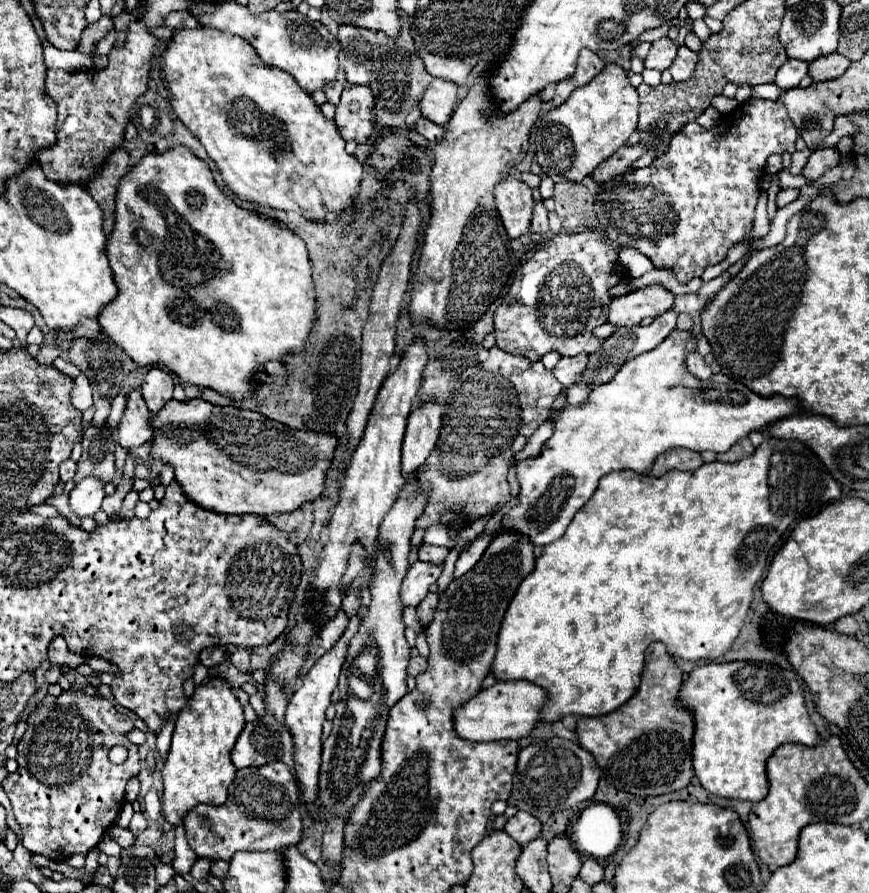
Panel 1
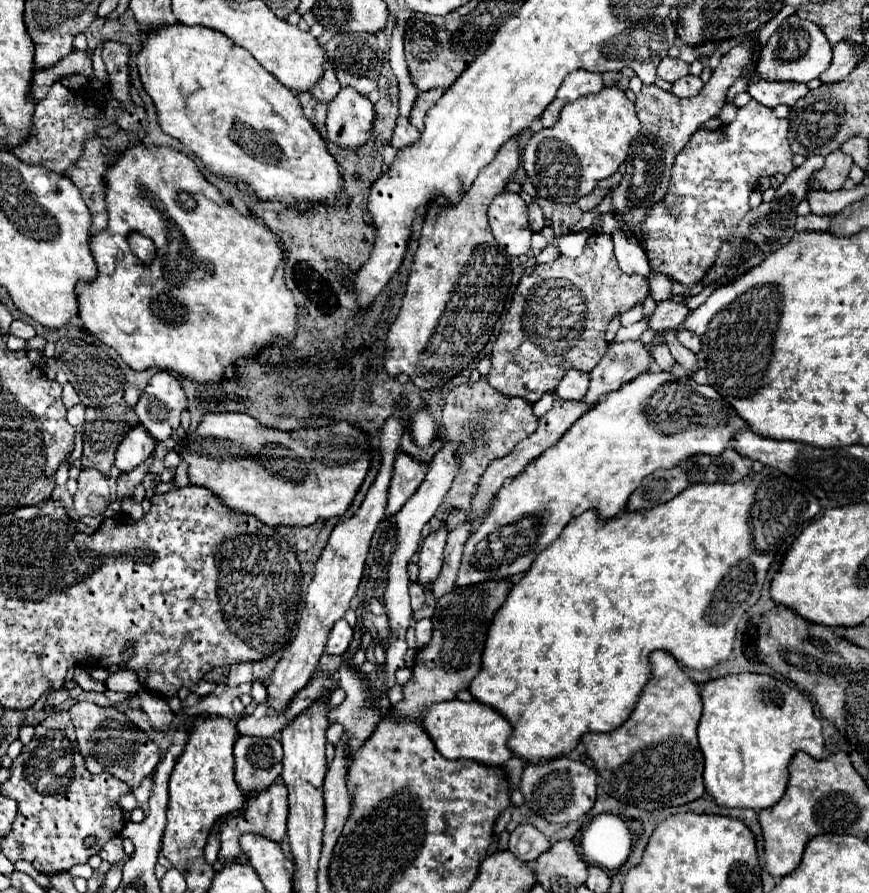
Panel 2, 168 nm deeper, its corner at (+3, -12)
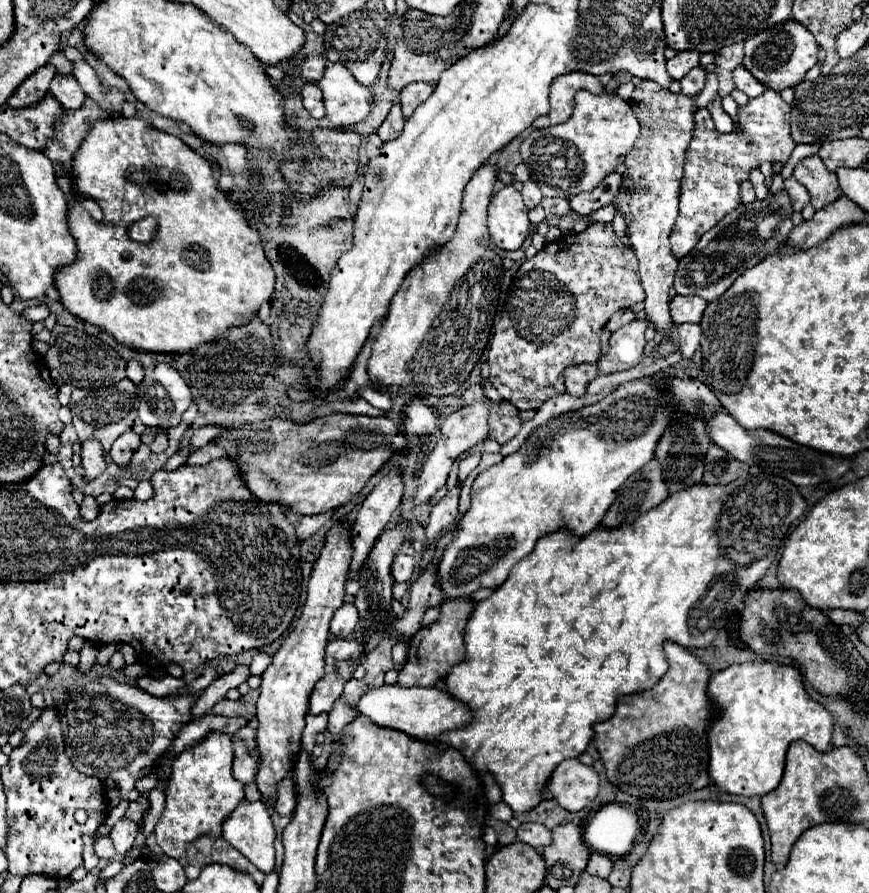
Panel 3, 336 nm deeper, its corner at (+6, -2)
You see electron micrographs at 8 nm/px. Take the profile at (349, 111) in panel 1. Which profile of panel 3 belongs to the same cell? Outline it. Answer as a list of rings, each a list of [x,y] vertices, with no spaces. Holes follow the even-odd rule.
[[[333,64],[325,70],[319,82],[323,92],[323,104],[327,118],[335,128],[355,126],[365,120],[365,110],[369,108],[371,88],[359,84],[353,74],[343,64]]]

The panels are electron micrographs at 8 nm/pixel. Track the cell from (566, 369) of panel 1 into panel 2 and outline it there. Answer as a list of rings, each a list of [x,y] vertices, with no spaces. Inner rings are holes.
[[[568,370],[560,380],[556,394],[558,398],[564,398],[564,400],[582,400],[588,390],[588,382],[590,382],[590,376],[586,372]]]

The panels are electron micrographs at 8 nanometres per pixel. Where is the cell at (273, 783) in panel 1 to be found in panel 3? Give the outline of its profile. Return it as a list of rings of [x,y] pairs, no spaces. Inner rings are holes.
[[[285,778],[277,784],[277,802],[275,802],[275,812],[279,816],[291,816],[295,808],[295,784],[291,778]]]

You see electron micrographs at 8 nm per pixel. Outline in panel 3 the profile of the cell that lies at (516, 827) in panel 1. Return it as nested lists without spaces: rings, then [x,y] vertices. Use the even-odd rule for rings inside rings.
[[[523,822],[517,828],[517,840],[533,848],[543,848],[551,844],[551,830],[547,830],[543,824],[537,824],[537,822]]]

